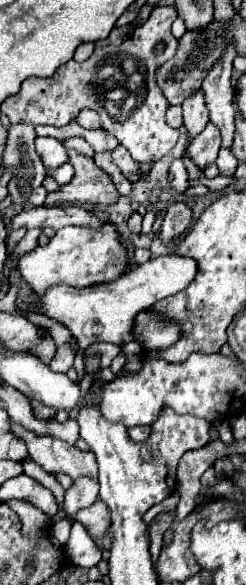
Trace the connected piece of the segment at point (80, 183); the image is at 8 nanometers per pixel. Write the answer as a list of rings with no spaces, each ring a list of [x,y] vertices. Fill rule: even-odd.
[[[69,151],[69,163],[75,167],[75,177],[71,183],[59,187],[59,191],[49,193],[45,205],[55,205],[57,201],[67,201],[73,205],[113,205],[119,199],[119,193],[109,175],[105,175],[91,157],[81,155],[79,151]]]

